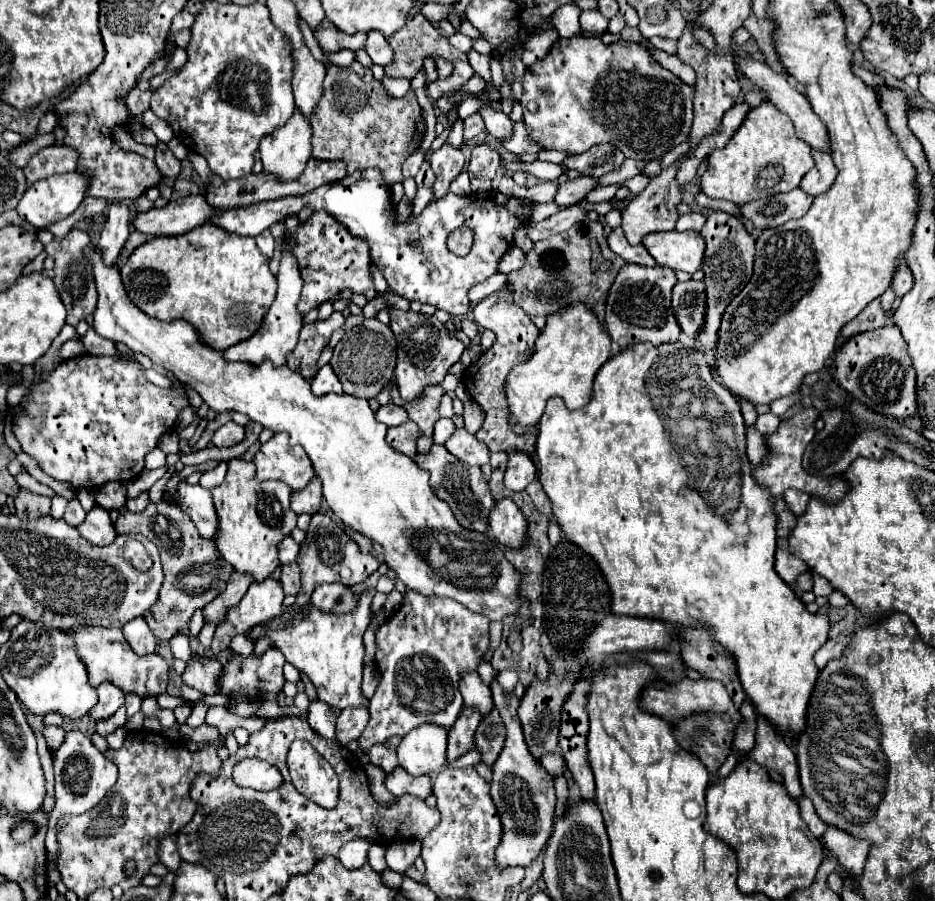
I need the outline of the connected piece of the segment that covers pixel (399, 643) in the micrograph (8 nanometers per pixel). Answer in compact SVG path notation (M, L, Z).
M406 590L400 608L388 616L376 632L380 682L368 706L370 722L358 738L360 748L368 752L374 744L392 736L406 736L424 722L450 728L462 710L462 696L458 690L462 672L476 670L488 648L488 618L470 612L452 598L432 598Z

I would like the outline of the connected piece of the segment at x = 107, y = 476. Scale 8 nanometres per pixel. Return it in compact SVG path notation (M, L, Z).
M82 354L60 362L44 382L38 382L32 392L24 396L12 418L12 432L22 452L32 456L54 480L70 482L74 488L98 488L112 480L134 480L144 470L144 456L164 434L174 430L178 414L186 406L190 406L190 400L178 380L174 380L170 388L154 386L134 356Z

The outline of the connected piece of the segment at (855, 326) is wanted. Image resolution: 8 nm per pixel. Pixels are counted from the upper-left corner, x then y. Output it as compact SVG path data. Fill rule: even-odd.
M880 300L870 302L852 322L848 322L848 326L844 326L844 330L840 332L840 342L836 348L840 348L848 338L852 338L852 334L862 334L864 330L876 330L876 328L884 328L888 322L884 310L880 308Z

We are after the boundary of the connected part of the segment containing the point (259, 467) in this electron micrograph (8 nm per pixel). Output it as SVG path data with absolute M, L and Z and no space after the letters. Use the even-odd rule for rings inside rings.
M274 434L260 452L254 456L256 480L280 480L288 484L294 492L306 488L312 480L314 470L310 458L304 454L302 446L290 446L288 434Z

